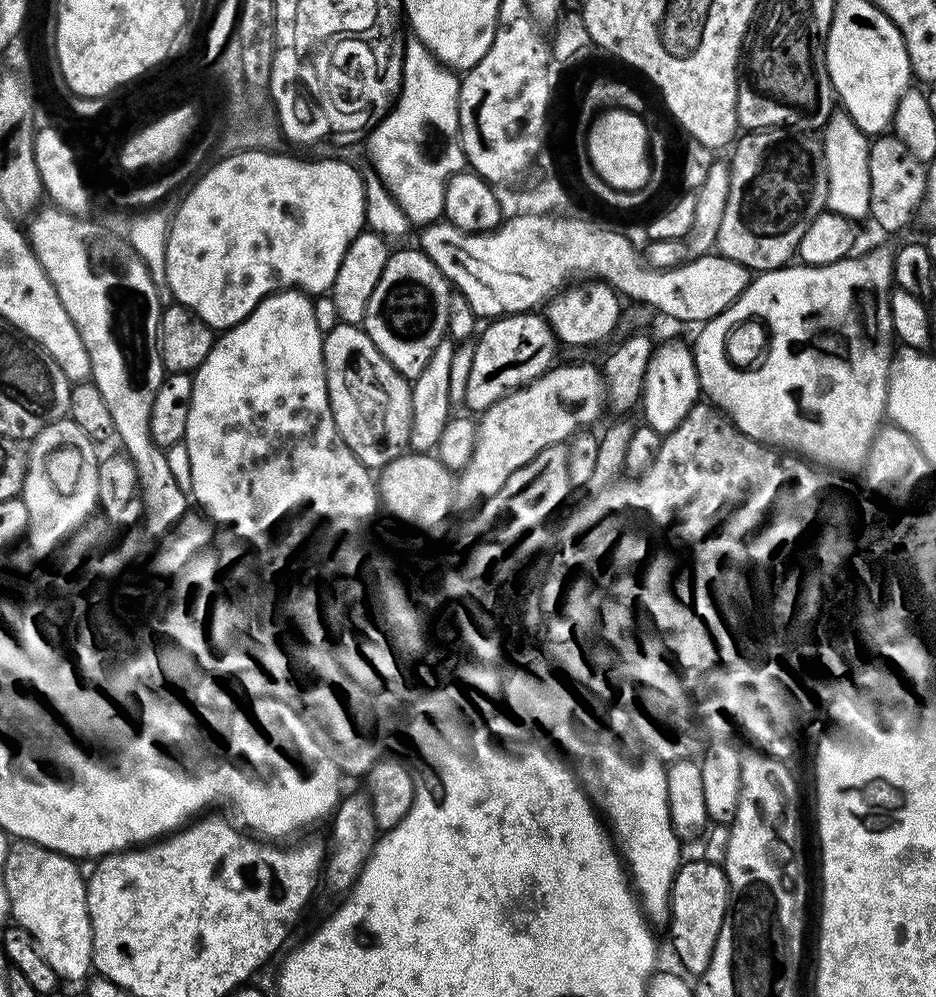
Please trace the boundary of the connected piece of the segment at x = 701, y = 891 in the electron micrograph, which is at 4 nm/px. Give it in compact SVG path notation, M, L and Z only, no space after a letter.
M708 860L681 863L672 883L670 925L672 924L673 930L676 931L672 936L672 948L680 955L679 967L685 973L693 972L696 978L705 975L711 966L713 948L718 944L716 935L723 928L725 930L729 912L729 886L723 867L719 863L711 864Z

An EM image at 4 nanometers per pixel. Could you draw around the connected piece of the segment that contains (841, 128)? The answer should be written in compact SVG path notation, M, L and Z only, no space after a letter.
M843 110L833 111L831 118L822 129L826 178L828 179L827 211L845 216L847 220L860 222L869 215L870 206L870 143L866 133L854 123Z

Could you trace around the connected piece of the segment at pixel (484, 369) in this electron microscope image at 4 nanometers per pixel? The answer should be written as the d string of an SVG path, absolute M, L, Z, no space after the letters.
M535 311L518 312L515 316L501 316L493 319L492 324L480 336L480 341L475 341L473 350L473 362L470 367L470 376L466 381L466 392L464 404L472 407L471 411L476 414L484 413L494 402L499 400L516 388L525 387L531 380L536 380L544 375L549 368L553 367L552 358L558 349L556 335L552 333L552 328L548 325L547 319Z

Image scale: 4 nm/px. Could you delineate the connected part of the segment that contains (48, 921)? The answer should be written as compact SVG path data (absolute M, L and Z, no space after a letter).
M13 839L8 846L6 862L2 865L2 879L6 882L11 919L17 920L20 923L17 925L36 941L41 954L46 958L46 962L50 962L50 966L56 971L61 981L80 979L83 981L93 971L92 927L86 906L88 890L85 877L83 875L80 877L76 864L77 861L73 857L64 856L41 844L35 844L29 840Z

